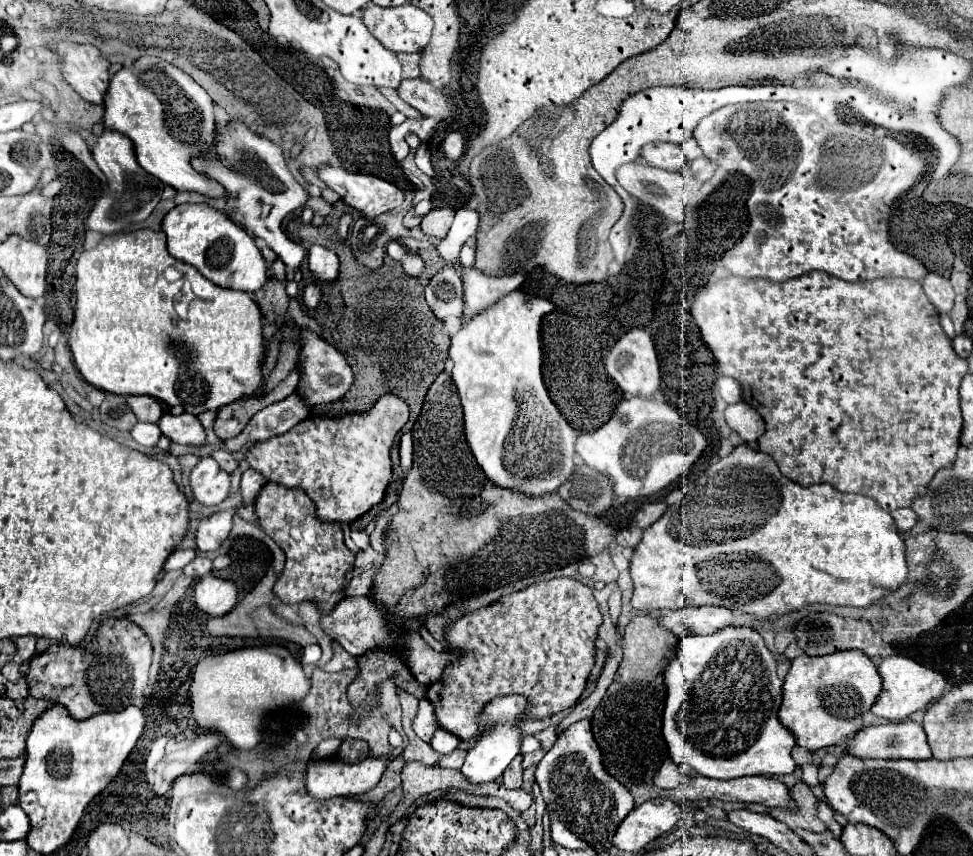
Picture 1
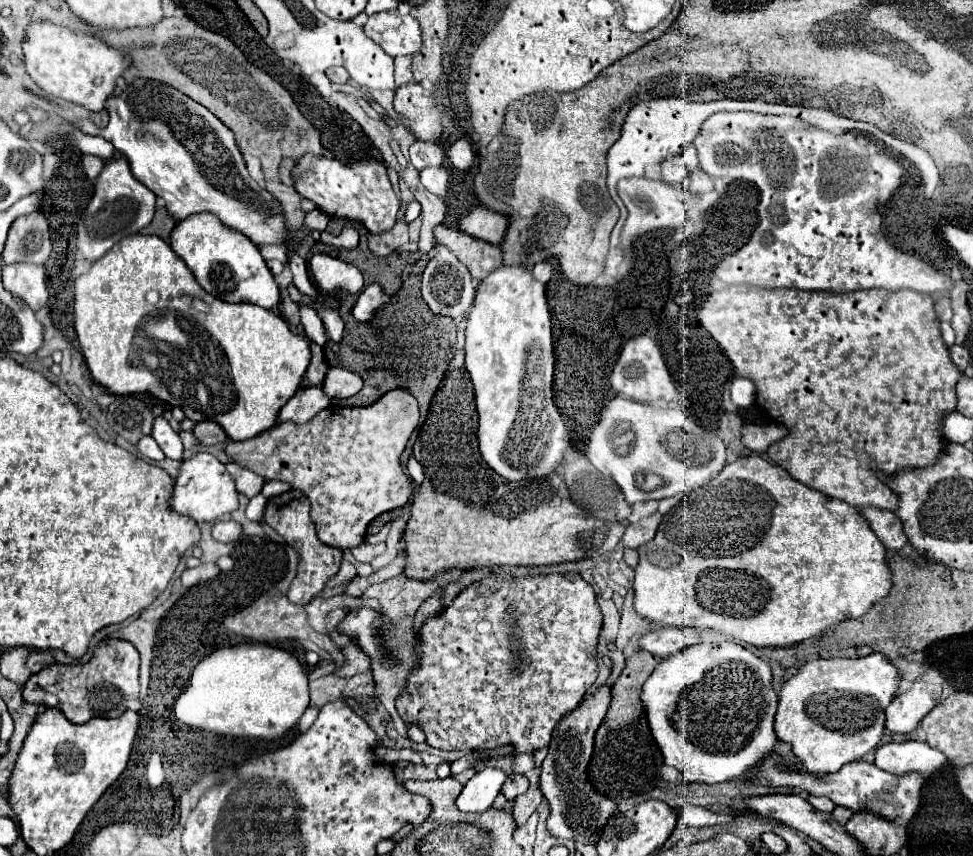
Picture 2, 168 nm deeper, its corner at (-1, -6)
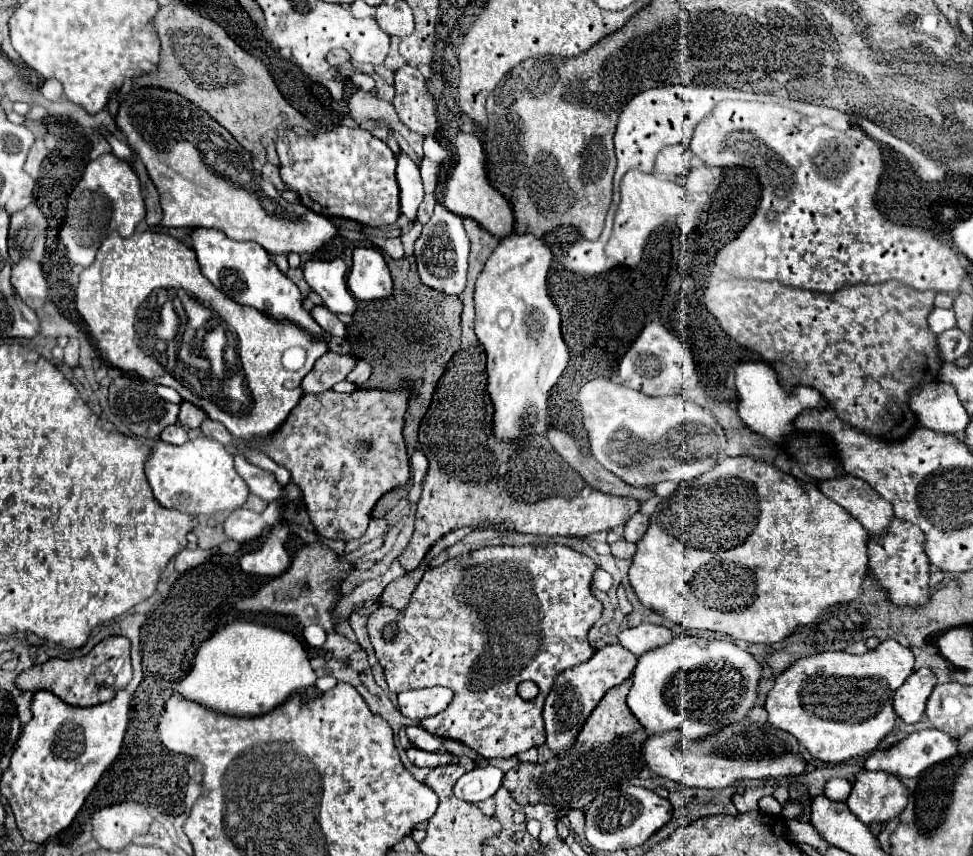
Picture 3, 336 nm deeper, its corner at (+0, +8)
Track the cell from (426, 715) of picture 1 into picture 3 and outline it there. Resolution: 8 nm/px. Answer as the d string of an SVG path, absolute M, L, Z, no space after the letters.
M430 687L418 691L402 691L398 695L398 709L412 723L420 719L440 713L450 703L450 689L445 687Z

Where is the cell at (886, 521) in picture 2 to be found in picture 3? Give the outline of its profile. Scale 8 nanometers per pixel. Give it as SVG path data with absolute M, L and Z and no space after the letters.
M838 475L820 483L820 491L842 505L870 535L886 529L894 517L892 505L884 501L866 481L852 475Z

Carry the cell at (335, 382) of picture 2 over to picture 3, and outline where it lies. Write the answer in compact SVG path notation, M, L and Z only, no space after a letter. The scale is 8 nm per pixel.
M358 361L358 365L354 367L354 371L350 373L348 381L356 383L356 385L362 385L362 383L366 383L370 379L370 375L372 375L372 367L366 361Z

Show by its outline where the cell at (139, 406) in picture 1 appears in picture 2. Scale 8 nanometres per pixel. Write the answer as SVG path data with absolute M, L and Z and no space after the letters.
M155 417L153 421L153 431L151 431L153 439L159 443L159 447L163 449L163 453L171 459L183 459L183 445L181 439L177 435L177 431L173 431L173 427L169 425L169 421L165 417Z

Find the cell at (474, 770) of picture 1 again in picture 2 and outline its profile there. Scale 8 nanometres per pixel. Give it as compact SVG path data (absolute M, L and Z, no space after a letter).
M487 767L477 771L467 781L461 795L457 797L457 807L461 811L471 811L471 813L485 811L487 807L493 805L505 779L507 779L507 773L499 767Z

